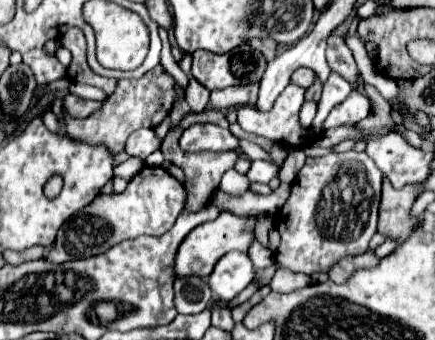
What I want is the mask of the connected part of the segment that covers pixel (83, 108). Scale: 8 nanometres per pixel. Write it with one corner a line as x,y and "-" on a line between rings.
72,93
64,95
64,111
70,115
70,117
86,117
86,115
92,115
94,111
98,111
98,107
102,105
102,101
86,101
86,99
80,99

